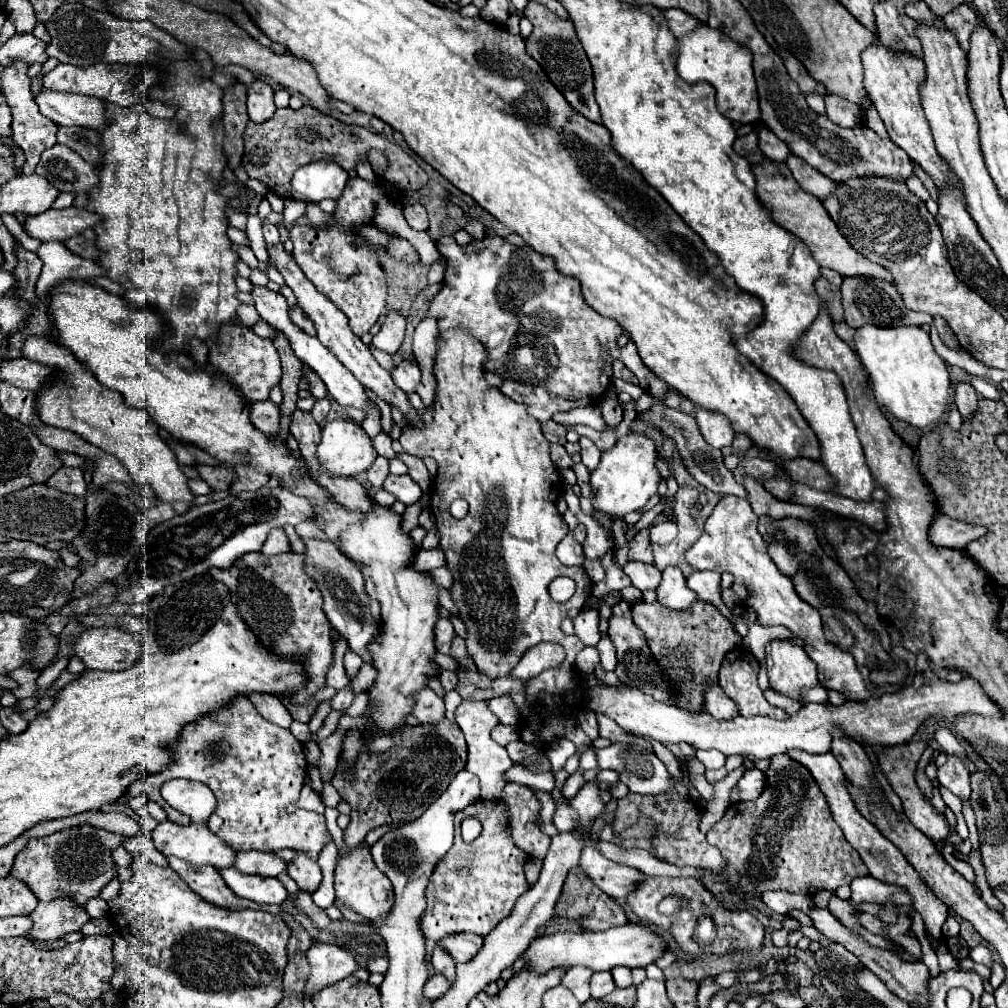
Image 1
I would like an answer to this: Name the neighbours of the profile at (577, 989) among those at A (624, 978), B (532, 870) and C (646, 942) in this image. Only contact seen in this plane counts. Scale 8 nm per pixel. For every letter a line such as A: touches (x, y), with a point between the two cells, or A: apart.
A: apart
B: apart
C: touches (581, 967)

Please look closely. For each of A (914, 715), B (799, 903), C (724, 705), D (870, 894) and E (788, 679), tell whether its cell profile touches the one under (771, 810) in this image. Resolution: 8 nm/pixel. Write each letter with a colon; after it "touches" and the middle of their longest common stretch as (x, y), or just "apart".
A: touches (777, 754)
B: touches (785, 891)
C: apart
D: touches (858, 876)
E: apart

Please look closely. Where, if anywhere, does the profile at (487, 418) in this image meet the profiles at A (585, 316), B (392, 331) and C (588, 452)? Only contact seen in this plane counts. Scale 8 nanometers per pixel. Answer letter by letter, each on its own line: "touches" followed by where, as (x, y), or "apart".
A: touches (474, 338)
B: apart
C: apart

